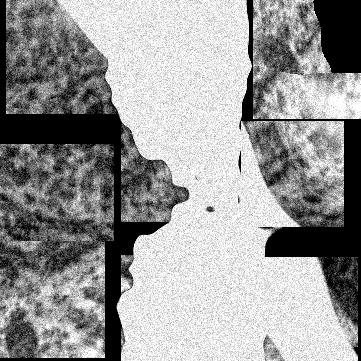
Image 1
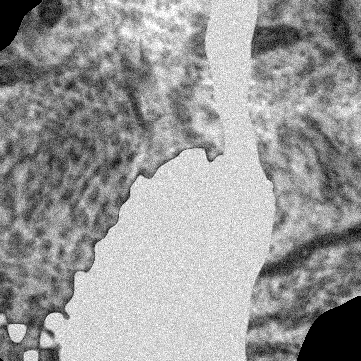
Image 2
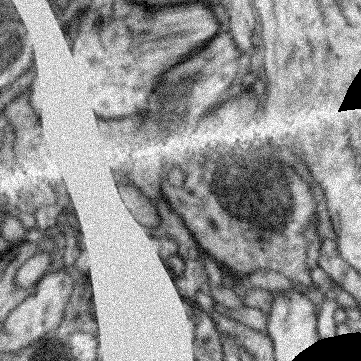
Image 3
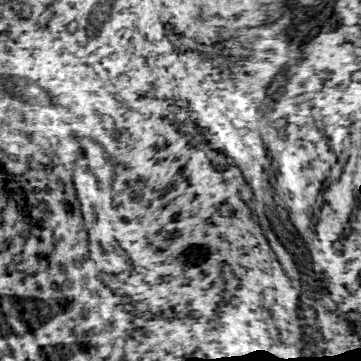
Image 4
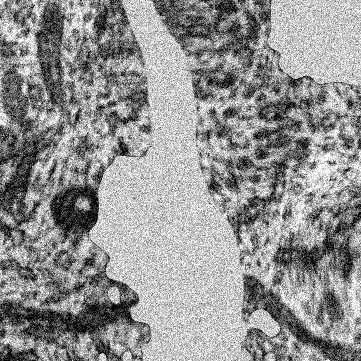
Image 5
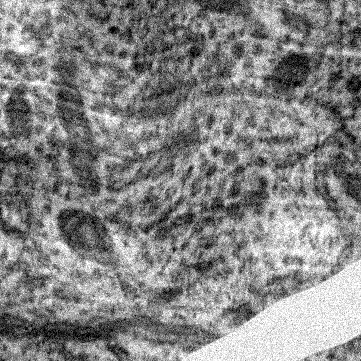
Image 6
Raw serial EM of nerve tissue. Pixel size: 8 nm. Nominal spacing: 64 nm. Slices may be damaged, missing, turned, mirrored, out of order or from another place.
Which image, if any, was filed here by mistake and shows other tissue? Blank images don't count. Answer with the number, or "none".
3

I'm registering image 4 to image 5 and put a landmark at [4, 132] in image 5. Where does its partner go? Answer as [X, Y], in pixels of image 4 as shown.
[119, 348]

